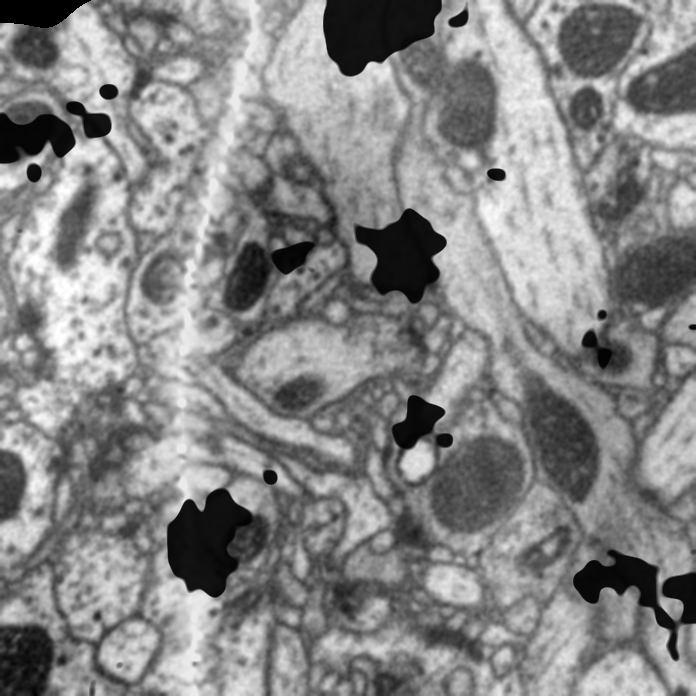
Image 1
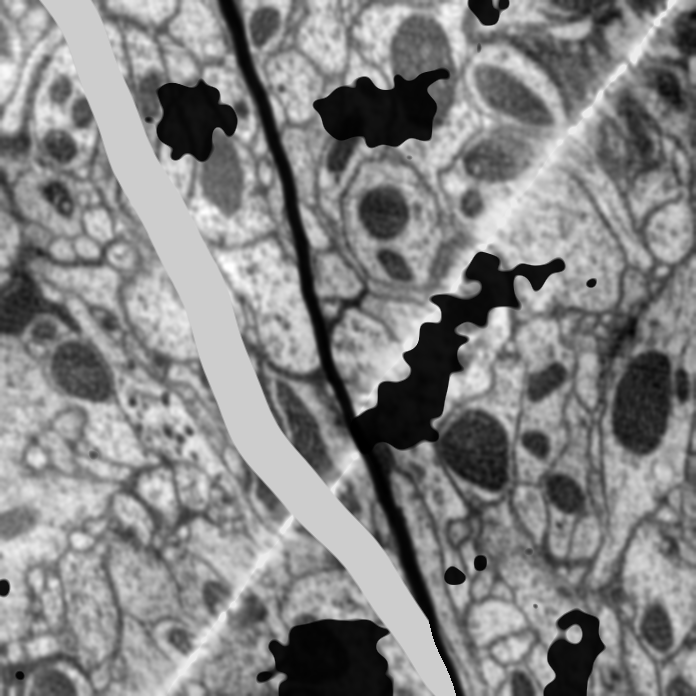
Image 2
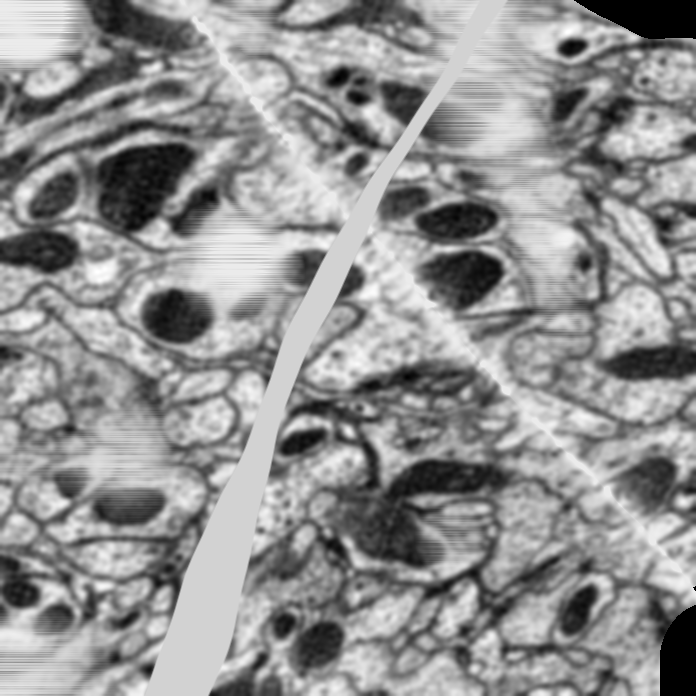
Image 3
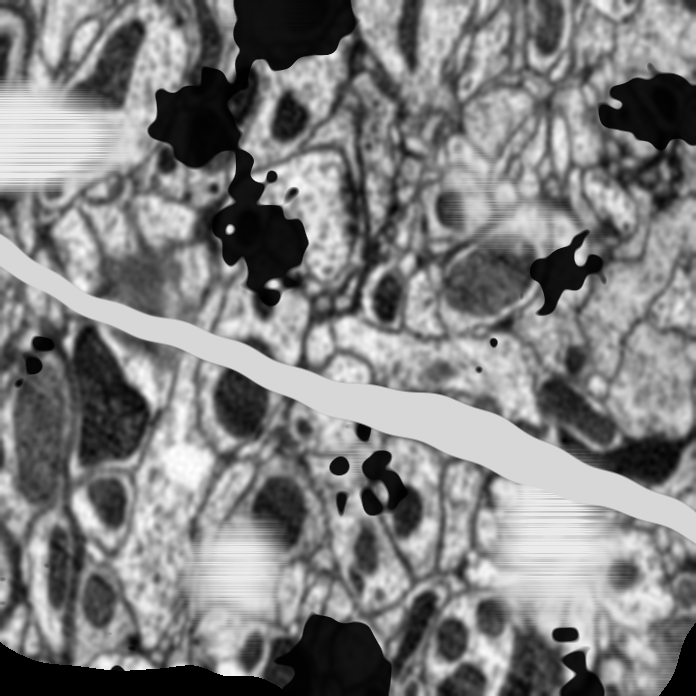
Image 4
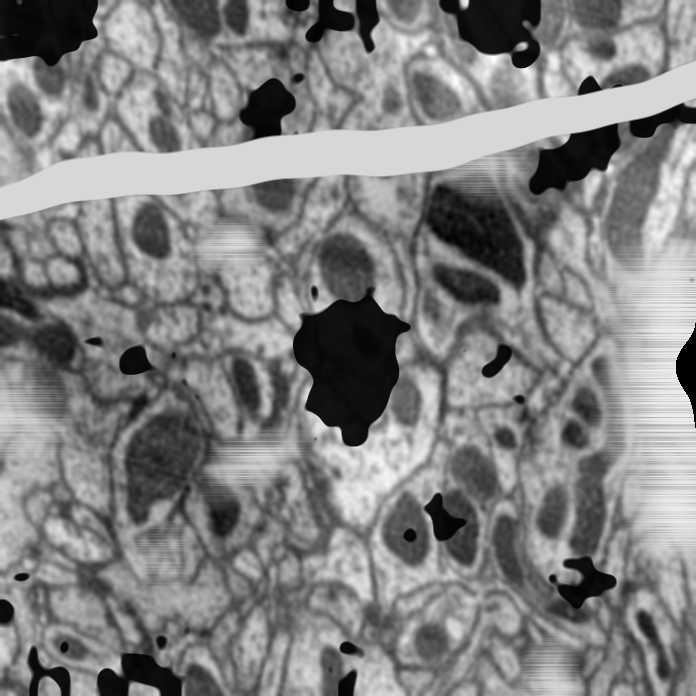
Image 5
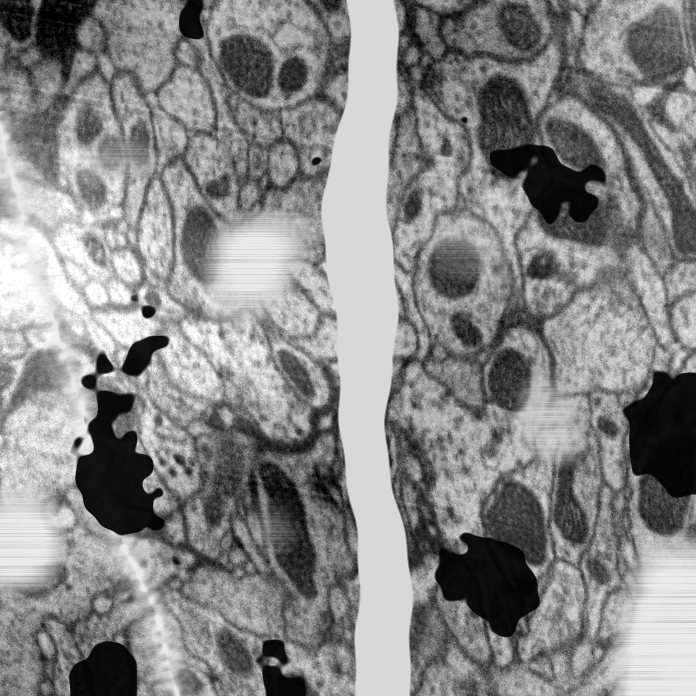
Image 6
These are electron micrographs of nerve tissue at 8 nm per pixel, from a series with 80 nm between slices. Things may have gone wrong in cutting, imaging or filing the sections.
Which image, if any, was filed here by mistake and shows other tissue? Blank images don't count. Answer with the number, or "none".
1

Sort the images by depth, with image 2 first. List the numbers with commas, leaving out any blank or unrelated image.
2, 6, 3, 5, 4

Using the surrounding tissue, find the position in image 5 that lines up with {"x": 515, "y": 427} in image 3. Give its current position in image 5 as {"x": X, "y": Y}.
{"x": 273, "y": 577}

